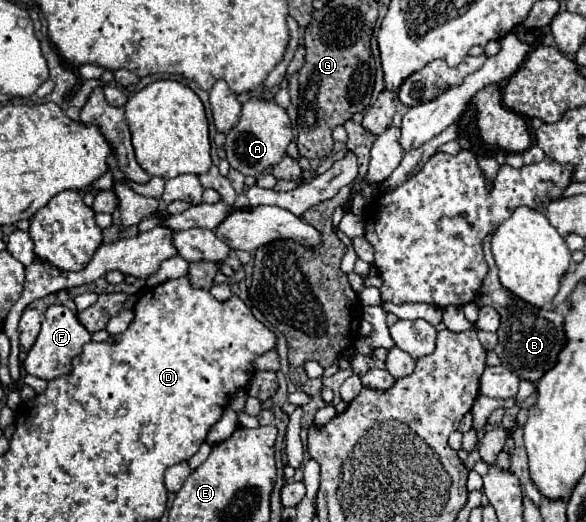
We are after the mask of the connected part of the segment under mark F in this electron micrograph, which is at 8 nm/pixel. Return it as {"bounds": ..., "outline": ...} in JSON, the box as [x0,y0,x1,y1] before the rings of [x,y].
{"bounds":[23,306,91,380],"outline":[[[49,306],[45,312],[45,320],[41,324],[41,332],[39,332],[33,348],[29,350],[23,366],[25,366],[27,374],[31,374],[31,376],[37,376],[41,380],[53,380],[53,378],[69,372],[71,358],[77,356],[81,352],[83,344],[87,344],[89,340],[91,340],[91,334],[79,324],[75,312],[71,312],[65,306]]]}

